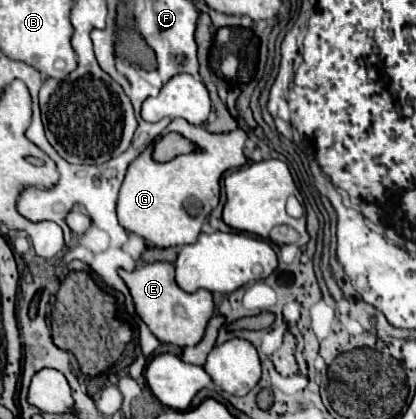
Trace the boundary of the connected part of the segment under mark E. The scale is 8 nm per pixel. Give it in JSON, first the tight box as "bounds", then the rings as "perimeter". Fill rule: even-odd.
{"bounds":[118,262,214,348],"perimeter":[[[168,262],[144,264],[144,266],[138,266],[134,272],[118,270],[118,276],[124,280],[124,284],[132,294],[136,314],[160,342],[186,348],[186,346],[196,346],[202,340],[208,320],[212,318],[212,312],[214,312],[212,294],[208,290],[196,290],[194,294],[186,294],[174,282],[174,266]],[[176,302],[180,302],[186,308],[186,318],[178,318],[172,314],[172,304]]]}

